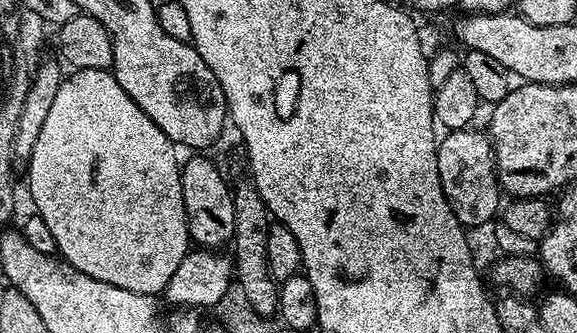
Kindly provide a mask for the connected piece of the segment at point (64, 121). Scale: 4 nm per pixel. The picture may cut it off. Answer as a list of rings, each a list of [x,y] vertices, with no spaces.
[[[83,69],[69,74],[61,80],[59,94],[27,161],[29,195],[37,206],[36,214],[47,221],[47,229],[55,236],[57,255],[75,269],[119,285],[119,289],[156,296],[164,292],[179,261],[191,249],[178,148],[127,95],[112,70]]]

